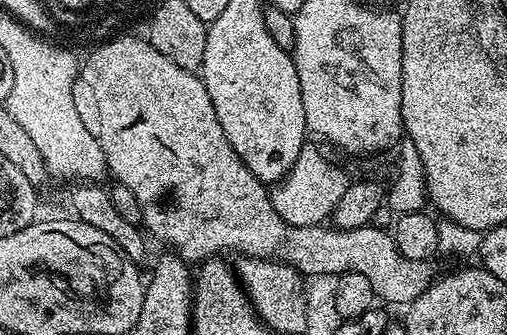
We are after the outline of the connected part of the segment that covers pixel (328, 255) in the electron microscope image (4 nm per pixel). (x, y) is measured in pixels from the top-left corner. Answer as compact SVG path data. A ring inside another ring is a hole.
M134 41L107 46L104 61L78 73L73 85L75 112L79 112L79 120L83 120L85 127L101 145L108 173L114 174L120 185L131 188L131 196L139 200L144 229L165 245L162 247L190 264L200 264L210 256L225 252L221 250L238 250L238 255L246 258L286 262L305 276L358 274L371 284L382 303L408 304L427 292L435 280L430 263L426 260L407 260L407 256L397 250L388 229L380 230L376 224L341 230L327 224L292 226L284 222L279 212L275 212L266 183L259 181L247 164L239 160L235 148L231 148L223 132L223 124L219 124L219 116L215 116L205 83L194 71L179 68L171 64L163 52L150 50L141 42Z

